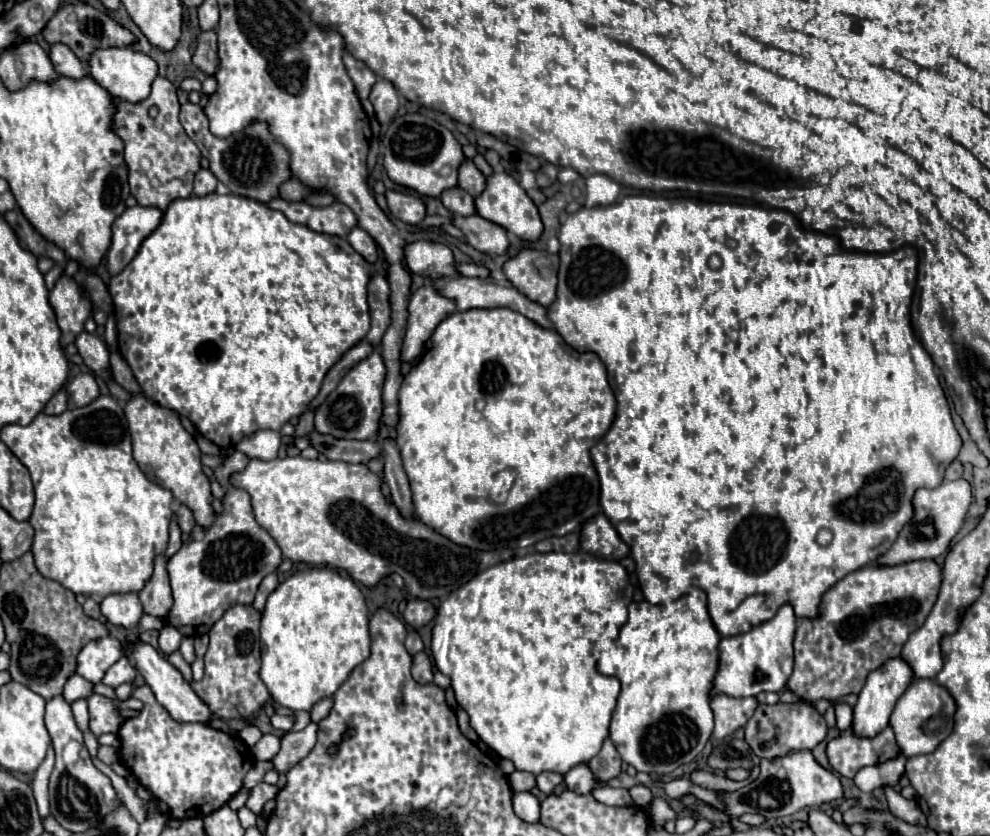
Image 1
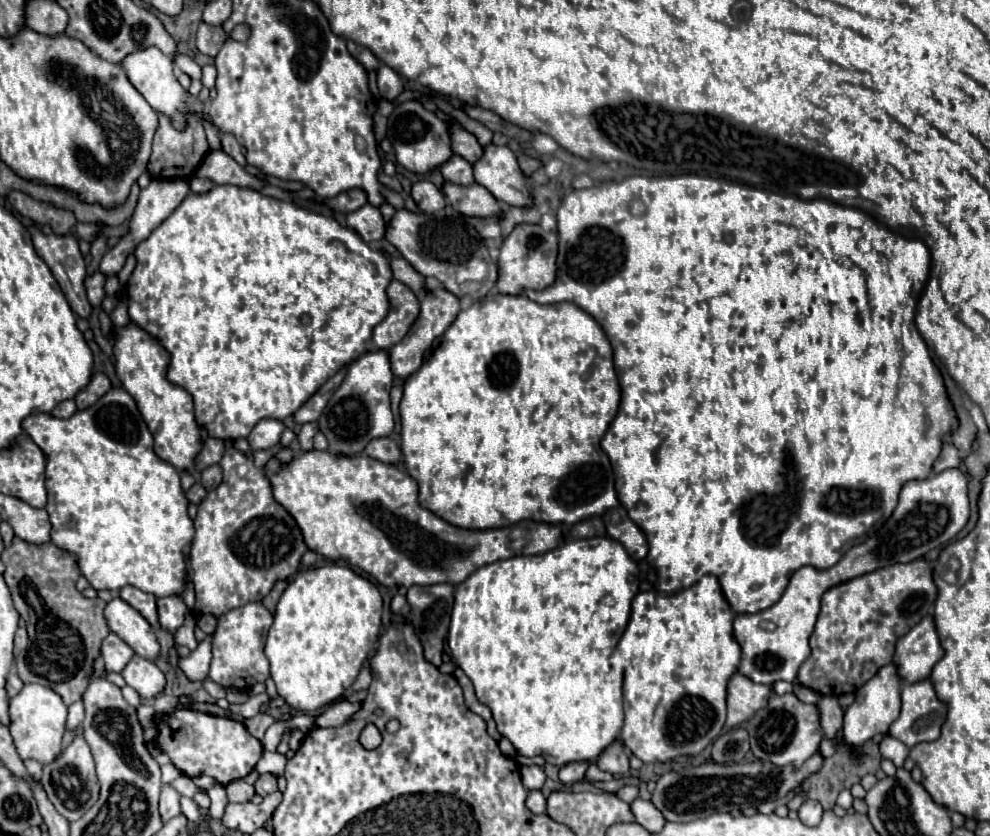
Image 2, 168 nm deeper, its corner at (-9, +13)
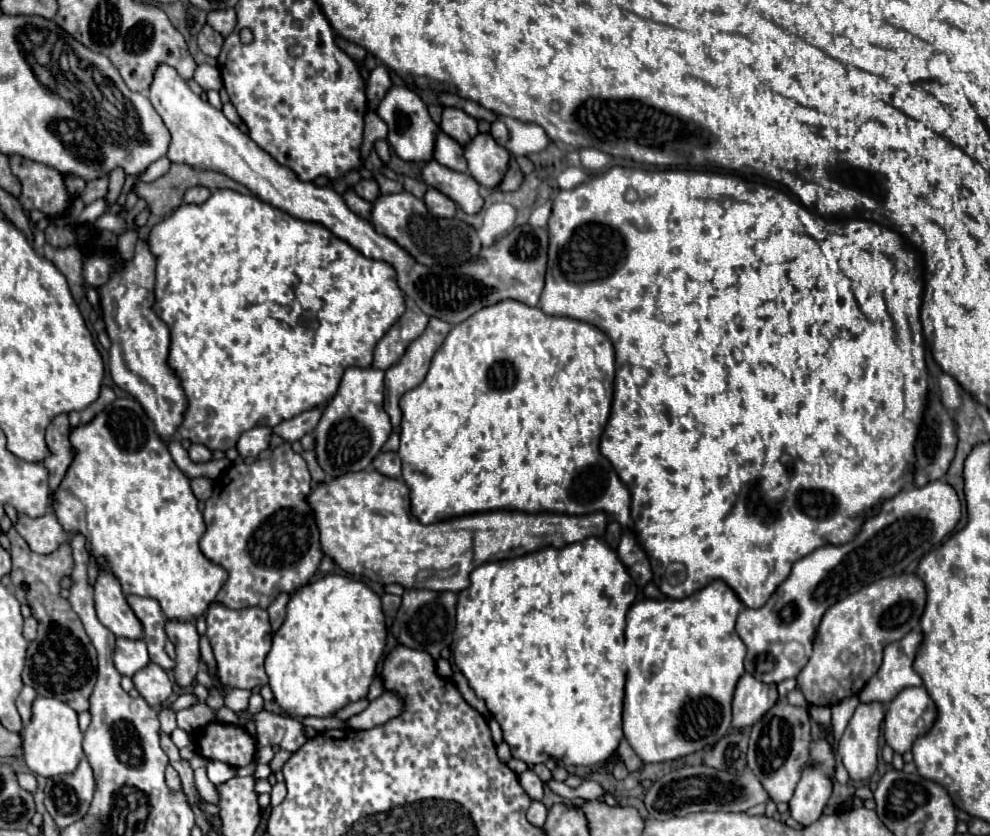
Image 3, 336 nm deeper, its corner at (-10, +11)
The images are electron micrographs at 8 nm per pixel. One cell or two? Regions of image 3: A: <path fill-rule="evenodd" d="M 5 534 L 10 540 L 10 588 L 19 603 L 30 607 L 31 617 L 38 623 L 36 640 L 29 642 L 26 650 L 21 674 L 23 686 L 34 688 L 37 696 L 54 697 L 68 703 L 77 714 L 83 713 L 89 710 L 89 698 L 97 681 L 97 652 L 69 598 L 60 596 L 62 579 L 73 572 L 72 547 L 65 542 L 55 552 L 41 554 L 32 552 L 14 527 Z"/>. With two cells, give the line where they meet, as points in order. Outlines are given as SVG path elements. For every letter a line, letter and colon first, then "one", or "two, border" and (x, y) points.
A: one

